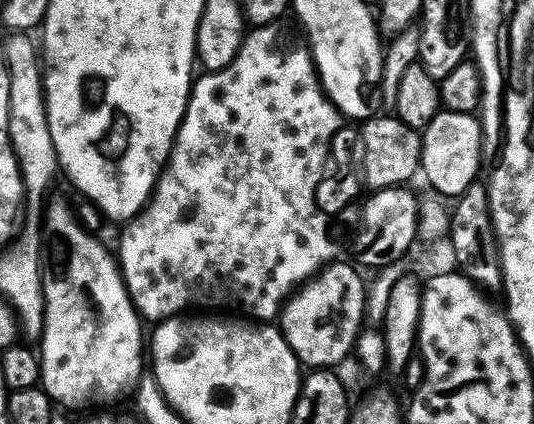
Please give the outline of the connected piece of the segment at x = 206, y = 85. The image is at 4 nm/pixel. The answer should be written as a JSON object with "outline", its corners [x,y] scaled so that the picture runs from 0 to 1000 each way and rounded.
{"outline":[[[521,52],[476,64],[461,83],[448,127],[440,146],[433,146],[433,156],[378,177],[378,189],[375,182],[363,196],[361,224],[354,231],[354,257],[346,262],[346,285],[331,309],[324,358],[316,368],[316,384],[311,387],[301,422],[287,448],[287,467],[272,483],[270,500],[257,517],[243,519],[232,531],[223,630],[227,649],[234,656],[234,677],[242,684],[242,705],[249,710],[249,722],[266,757],[300,759],[320,755],[356,731],[414,731],[406,726],[436,724],[444,733],[438,738],[457,738],[476,757],[511,759],[524,748],[536,710],[566,672],[633,611],[631,575],[616,559],[620,519],[594,483],[592,453],[601,429],[610,422],[609,384],[618,384],[618,349],[631,311],[642,300],[642,276],[616,238],[609,210],[601,205],[601,184],[594,175],[594,153],[586,146],[586,125],[577,101],[530,59],[532,54]]]}

